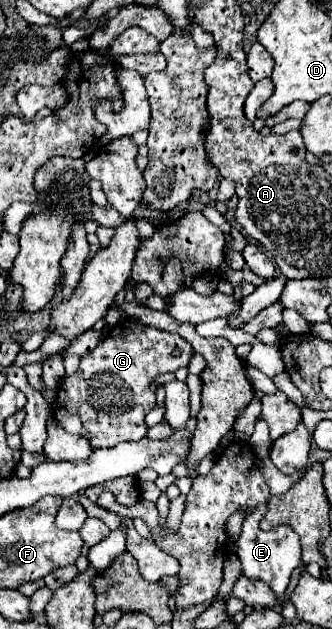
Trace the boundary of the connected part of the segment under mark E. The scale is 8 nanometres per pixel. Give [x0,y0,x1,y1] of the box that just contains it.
[233,517,301,595]

